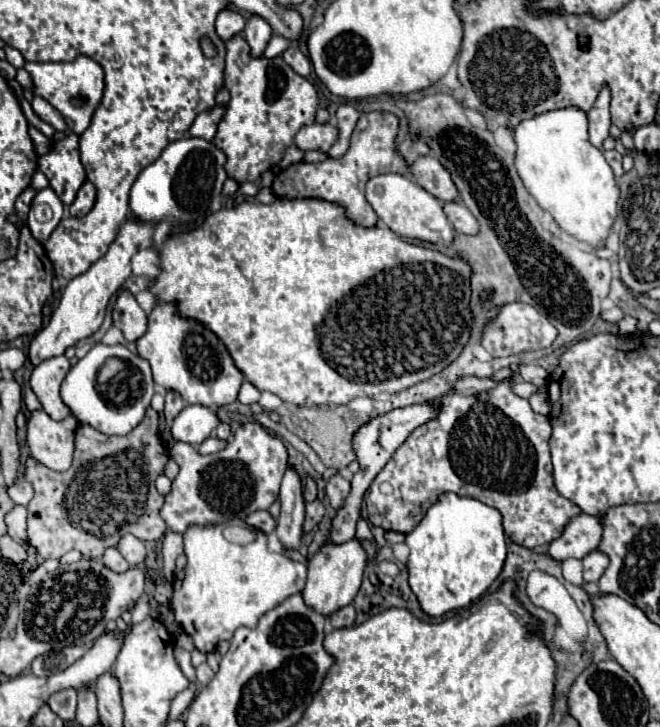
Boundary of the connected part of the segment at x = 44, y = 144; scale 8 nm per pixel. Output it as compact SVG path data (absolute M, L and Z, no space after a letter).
M29 126L29 136L33 136L33 146L37 148L37 154L43 156L45 152L49 152L49 146L51 146L51 140L47 136L43 136L37 128Z

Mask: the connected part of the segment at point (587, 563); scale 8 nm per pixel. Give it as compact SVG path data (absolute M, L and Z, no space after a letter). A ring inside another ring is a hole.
M593 550L583 558L583 578L585 582L597 582L605 568L609 566L609 556L605 556L599 550Z

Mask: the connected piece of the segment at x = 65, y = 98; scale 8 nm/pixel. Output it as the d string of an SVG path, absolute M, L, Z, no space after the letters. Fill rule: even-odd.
M79 56L73 62L27 62L25 70L29 72L29 76L33 80L33 94L35 96L39 94L53 108L57 108L75 134L85 132L85 128L91 122L93 112L97 110L97 106L103 98L105 86L103 86L101 66L87 56Z

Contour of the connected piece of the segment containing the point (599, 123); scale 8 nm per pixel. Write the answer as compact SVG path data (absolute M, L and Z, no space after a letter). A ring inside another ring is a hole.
M603 86L593 108L589 110L589 140L597 148L603 148L603 140L609 136L609 126L611 126L609 100L611 92L607 86Z

